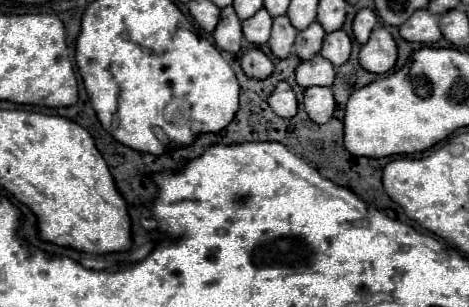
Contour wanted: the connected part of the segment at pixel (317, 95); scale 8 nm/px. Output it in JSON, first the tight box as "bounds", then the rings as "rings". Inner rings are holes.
{"bounds":[303,86,335,124],"rings":[[[309,86],[305,90],[303,104],[305,104],[305,112],[309,114],[309,118],[317,124],[329,122],[335,110],[333,92],[327,86]]]}

